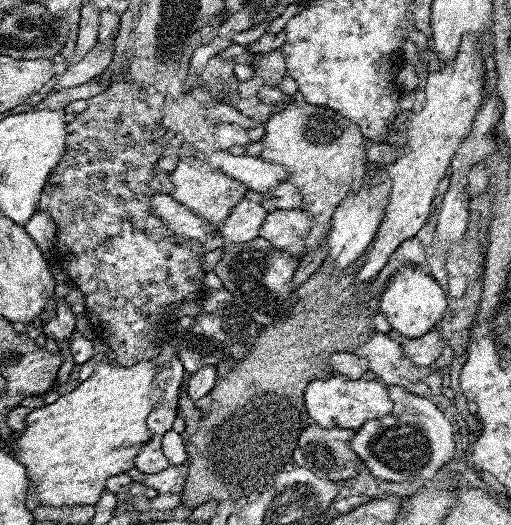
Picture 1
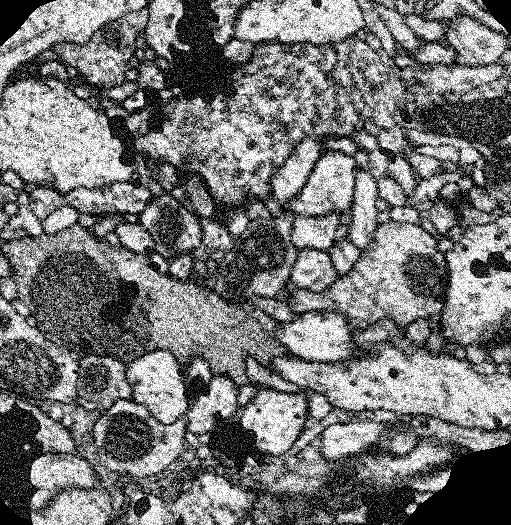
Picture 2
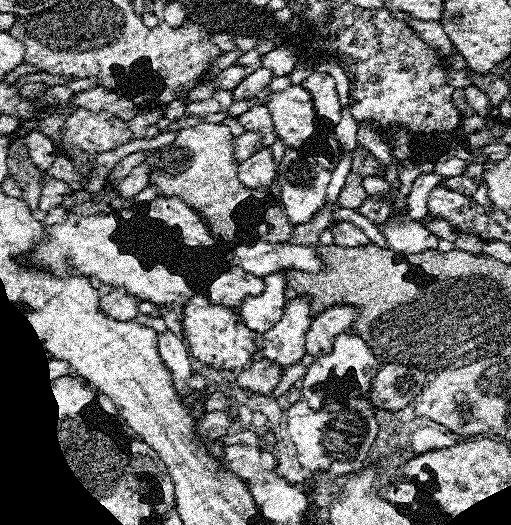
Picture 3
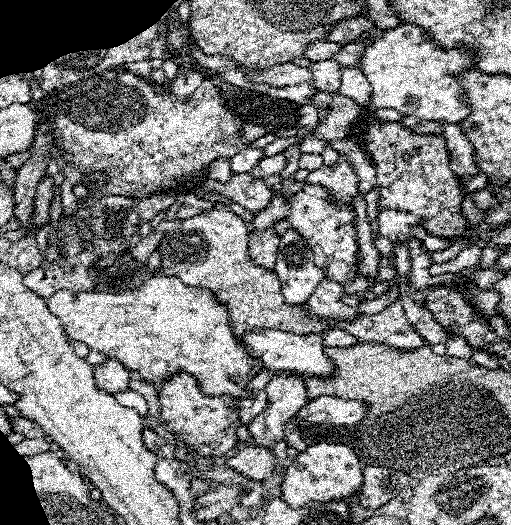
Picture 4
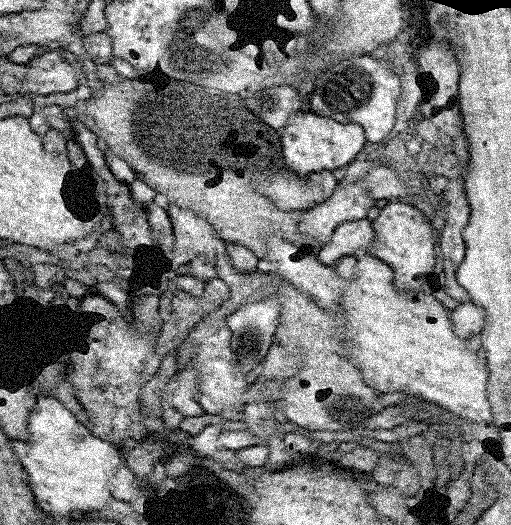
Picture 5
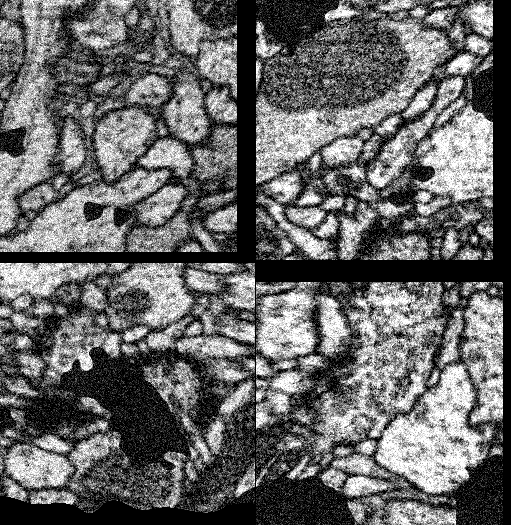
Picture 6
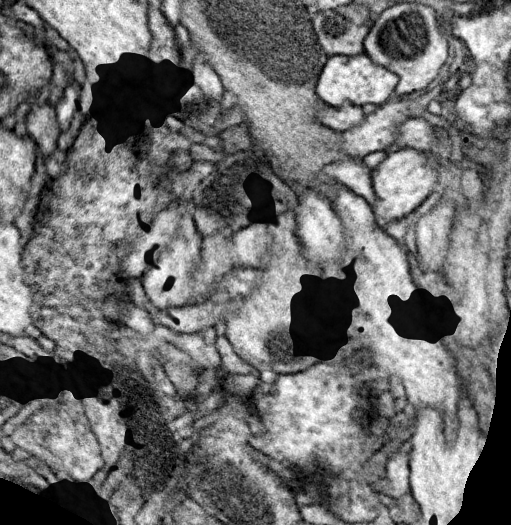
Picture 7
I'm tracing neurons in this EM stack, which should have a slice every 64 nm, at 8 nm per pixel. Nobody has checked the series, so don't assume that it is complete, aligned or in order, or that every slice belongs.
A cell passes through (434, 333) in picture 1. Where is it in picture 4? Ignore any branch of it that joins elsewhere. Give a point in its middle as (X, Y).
(255, 463)

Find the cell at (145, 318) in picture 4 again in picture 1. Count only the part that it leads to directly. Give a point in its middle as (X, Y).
(453, 94)

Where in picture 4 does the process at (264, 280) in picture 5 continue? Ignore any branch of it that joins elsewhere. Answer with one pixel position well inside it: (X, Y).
(324, 302)

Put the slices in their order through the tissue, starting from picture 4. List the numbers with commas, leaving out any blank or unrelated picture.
4, 5, 3, 6, 7, 2, 1

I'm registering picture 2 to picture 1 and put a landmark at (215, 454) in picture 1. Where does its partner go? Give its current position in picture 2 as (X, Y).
(65, 267)

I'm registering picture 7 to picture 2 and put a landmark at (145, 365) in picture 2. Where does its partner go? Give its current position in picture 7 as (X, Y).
(330, 75)

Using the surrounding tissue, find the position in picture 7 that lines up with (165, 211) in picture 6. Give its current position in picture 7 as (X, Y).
(303, 219)

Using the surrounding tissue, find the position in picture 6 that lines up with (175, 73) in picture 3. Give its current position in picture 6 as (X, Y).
(181, 382)

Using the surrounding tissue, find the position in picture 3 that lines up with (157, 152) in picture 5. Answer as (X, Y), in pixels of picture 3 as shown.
(475, 282)

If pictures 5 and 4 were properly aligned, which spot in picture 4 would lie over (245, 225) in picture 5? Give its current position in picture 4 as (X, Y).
(351, 365)

